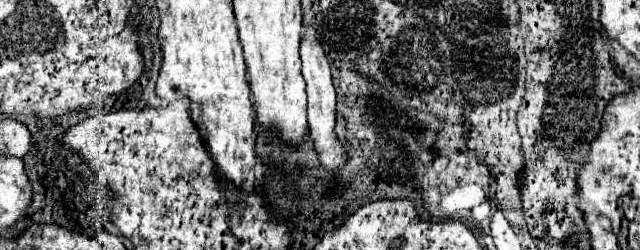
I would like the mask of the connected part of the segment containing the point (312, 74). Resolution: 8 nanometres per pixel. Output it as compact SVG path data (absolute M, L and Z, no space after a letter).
M305 27L305 33L301 37L301 61L303 61L303 77L307 81L307 113L309 113L309 129L311 129L311 137L315 139L315 147L319 151L319 161L335 171L337 167L341 167L347 161L345 155L345 147L339 143L339 139L335 137L335 87L333 87L333 79L331 79L331 71L329 71L329 61L323 53L321 43L317 43L317 37L313 35L311 27Z

